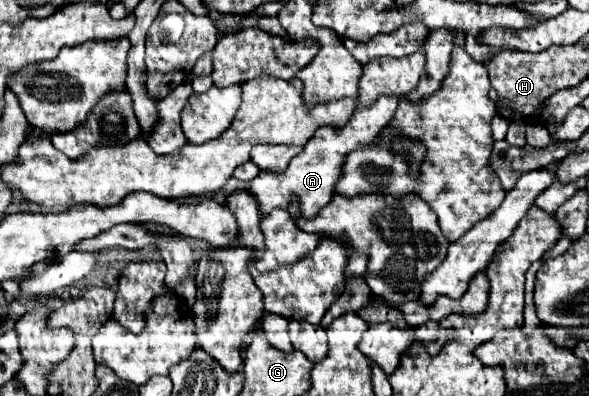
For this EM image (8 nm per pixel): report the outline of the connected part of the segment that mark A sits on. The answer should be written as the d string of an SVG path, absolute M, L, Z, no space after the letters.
M385 96L379 98L371 106L359 106L345 126L341 126L341 128L321 126L321 130L315 132L315 136L307 142L307 146L301 150L301 154L289 162L287 170L283 170L279 174L259 172L257 178L251 180L251 186L247 190L259 206L259 214L265 218L273 208L287 210L291 206L291 202L297 202L301 218L303 220L313 218L325 204L331 202L333 188L341 176L343 158L351 150L359 148L361 144L375 142L375 138L379 138L379 132L391 122L395 108L397 108L397 98L385 98Z

